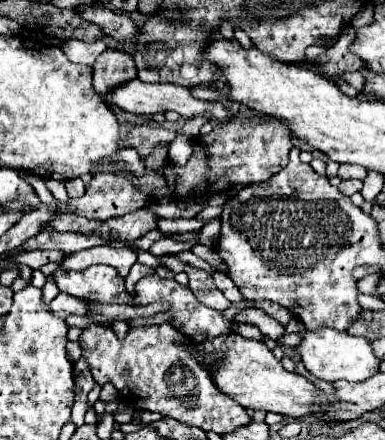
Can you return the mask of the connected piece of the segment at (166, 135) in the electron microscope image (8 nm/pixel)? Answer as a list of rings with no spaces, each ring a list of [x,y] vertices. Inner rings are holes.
[[[141,125],[141,127],[133,127],[129,131],[125,145],[129,143],[129,147],[135,147],[139,151],[139,155],[145,157],[157,143],[171,143],[173,137],[175,137],[175,131],[155,127],[155,125]]]

